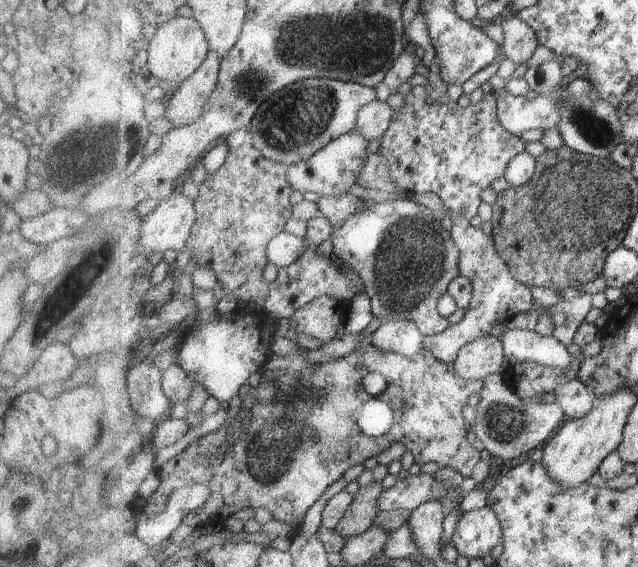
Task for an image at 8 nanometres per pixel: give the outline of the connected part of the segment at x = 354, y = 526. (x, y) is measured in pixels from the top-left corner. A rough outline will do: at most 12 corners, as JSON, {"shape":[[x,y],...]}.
{"shape":[[378,480],[360,487],[334,530],[347,539],[368,531],[380,513]]}

